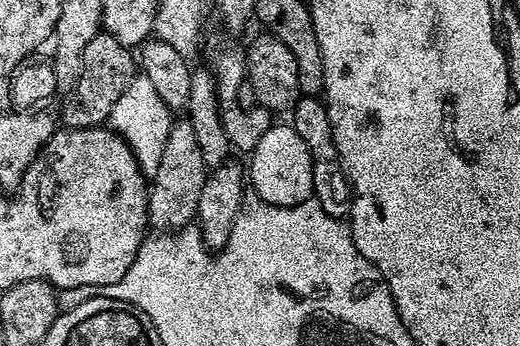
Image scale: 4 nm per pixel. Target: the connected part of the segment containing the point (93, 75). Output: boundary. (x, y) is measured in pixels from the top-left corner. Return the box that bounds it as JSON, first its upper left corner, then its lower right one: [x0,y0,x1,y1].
[61,32,136,130]

